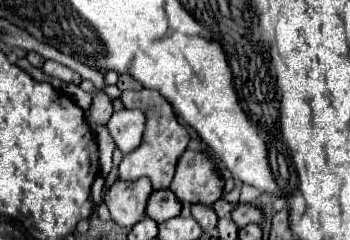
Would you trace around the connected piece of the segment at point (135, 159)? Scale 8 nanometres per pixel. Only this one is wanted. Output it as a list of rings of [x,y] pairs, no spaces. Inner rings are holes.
[[[146,88],[144,90],[124,90],[120,94],[120,100],[122,100],[124,108],[142,110],[144,116],[146,116],[146,128],[144,128],[142,144],[136,150],[124,154],[124,158],[122,158],[120,166],[118,166],[120,180],[134,182],[134,180],[146,176],[146,178],[150,178],[154,190],[168,188],[172,178],[174,178],[174,170],[176,170],[178,158],[188,148],[188,142],[190,142],[188,128],[178,122],[174,112],[170,114],[170,104],[156,90],[146,90]],[[150,104],[152,104],[152,108],[150,108]]]

